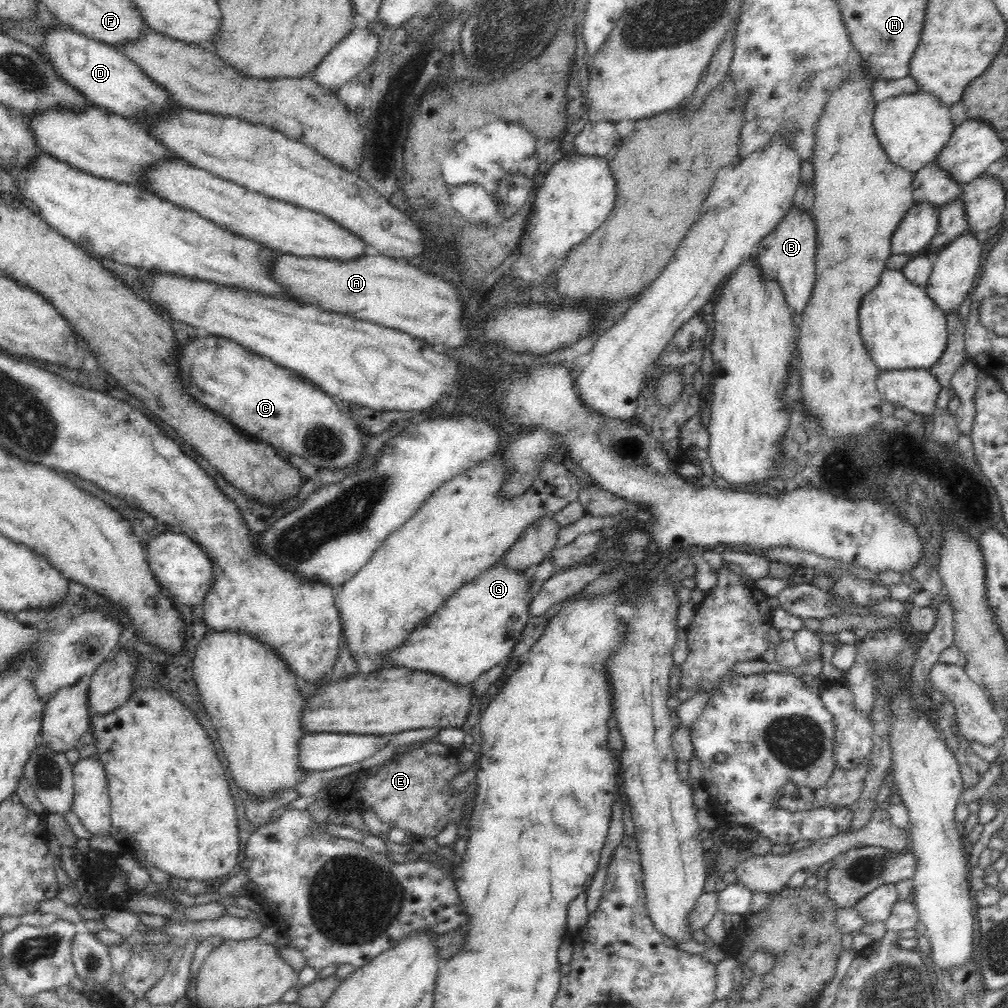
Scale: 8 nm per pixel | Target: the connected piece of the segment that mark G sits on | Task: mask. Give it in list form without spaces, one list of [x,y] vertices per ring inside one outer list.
[[[498,560],[453,592],[440,612],[434,612],[434,616],[408,636],[408,644],[392,651],[385,660],[412,670],[434,672],[460,686],[474,682],[512,652],[522,628],[530,620],[532,571],[533,568],[515,570]]]

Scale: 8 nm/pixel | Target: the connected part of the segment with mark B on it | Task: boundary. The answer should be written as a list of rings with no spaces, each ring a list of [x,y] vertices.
[[[791,207],[787,215],[756,246],[751,258],[764,279],[776,281],[784,293],[792,316],[800,316],[808,306],[815,287],[816,225],[810,212]]]

